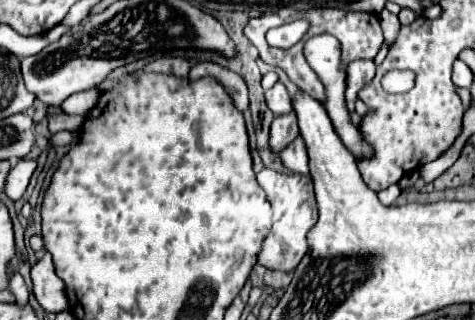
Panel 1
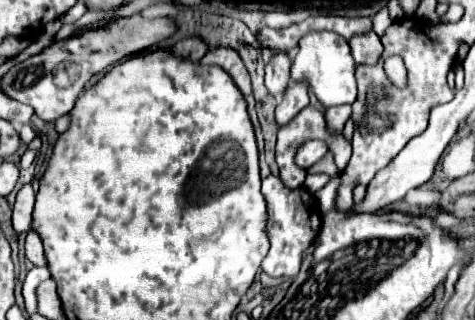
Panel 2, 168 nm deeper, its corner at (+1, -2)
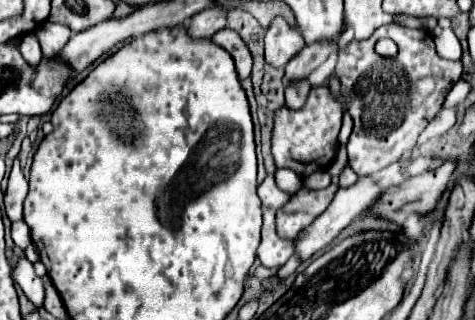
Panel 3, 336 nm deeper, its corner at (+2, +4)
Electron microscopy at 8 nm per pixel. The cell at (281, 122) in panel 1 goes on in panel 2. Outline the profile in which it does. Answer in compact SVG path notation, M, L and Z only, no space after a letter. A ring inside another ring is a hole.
M306 82L288 86L288 90L284 92L284 96L280 98L280 102L276 106L278 128L286 126L306 106L308 106L308 86L306 86Z

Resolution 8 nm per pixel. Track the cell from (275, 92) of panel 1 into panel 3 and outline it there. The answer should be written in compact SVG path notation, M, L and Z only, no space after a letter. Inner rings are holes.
M283 16L273 18L265 34L265 60L271 66L283 68L303 46L305 40L297 28L289 26Z

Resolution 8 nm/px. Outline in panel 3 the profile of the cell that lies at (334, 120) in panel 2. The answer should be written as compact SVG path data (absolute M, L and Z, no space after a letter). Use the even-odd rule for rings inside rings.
M319 86L311 88L309 100L305 108L299 112L291 112L289 108L279 108L273 118L273 134L271 134L271 154L277 168L289 168L299 174L301 180L311 176L313 172L325 172L335 160L337 154L337 136L343 120L343 106L333 100L333 92L329 88Z

